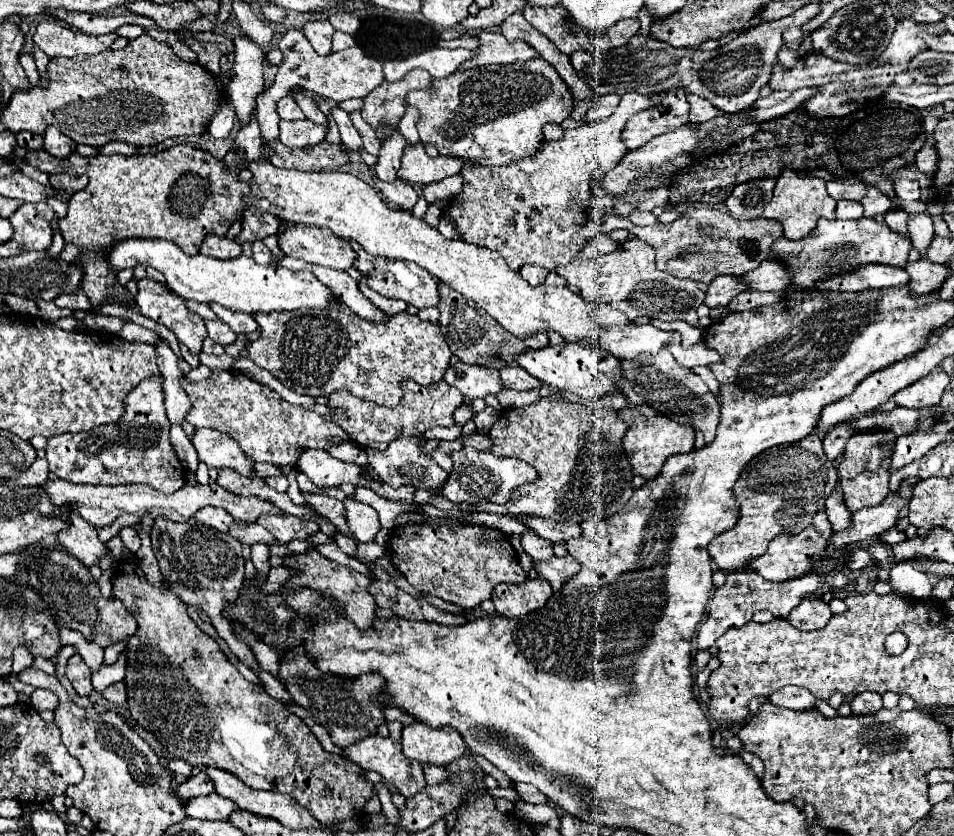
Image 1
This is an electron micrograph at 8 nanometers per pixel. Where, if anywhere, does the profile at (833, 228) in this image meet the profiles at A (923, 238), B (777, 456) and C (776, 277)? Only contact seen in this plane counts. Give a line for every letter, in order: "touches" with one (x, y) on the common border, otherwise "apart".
A: touches (909, 240)
B: apart
C: touches (784, 265)

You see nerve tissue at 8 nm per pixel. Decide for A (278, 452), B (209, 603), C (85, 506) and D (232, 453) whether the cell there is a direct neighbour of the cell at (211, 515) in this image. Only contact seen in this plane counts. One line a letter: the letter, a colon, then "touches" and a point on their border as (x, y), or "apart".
A: apart
B: touches (209, 526)
C: touches (215, 507)
D: apart

